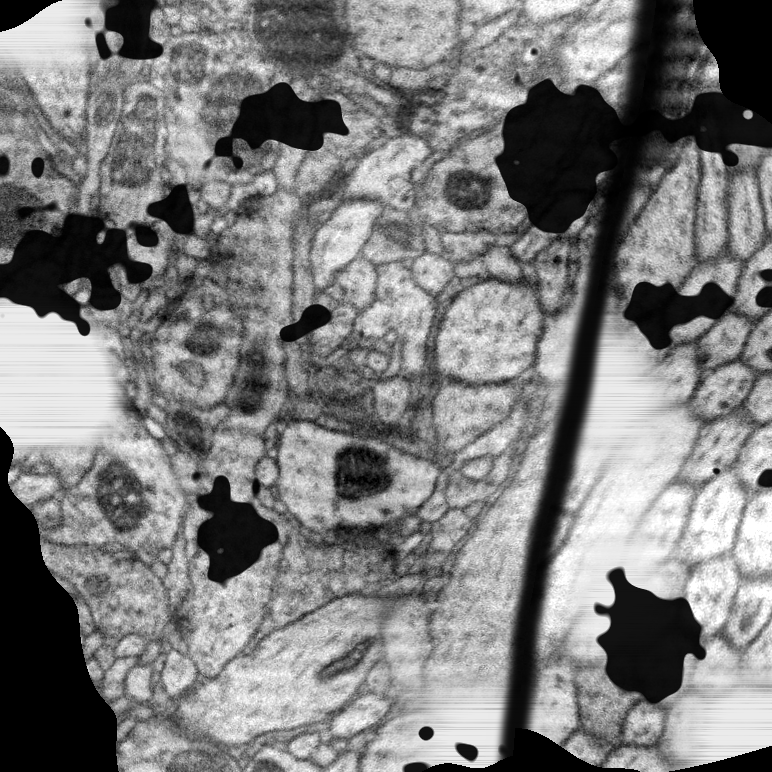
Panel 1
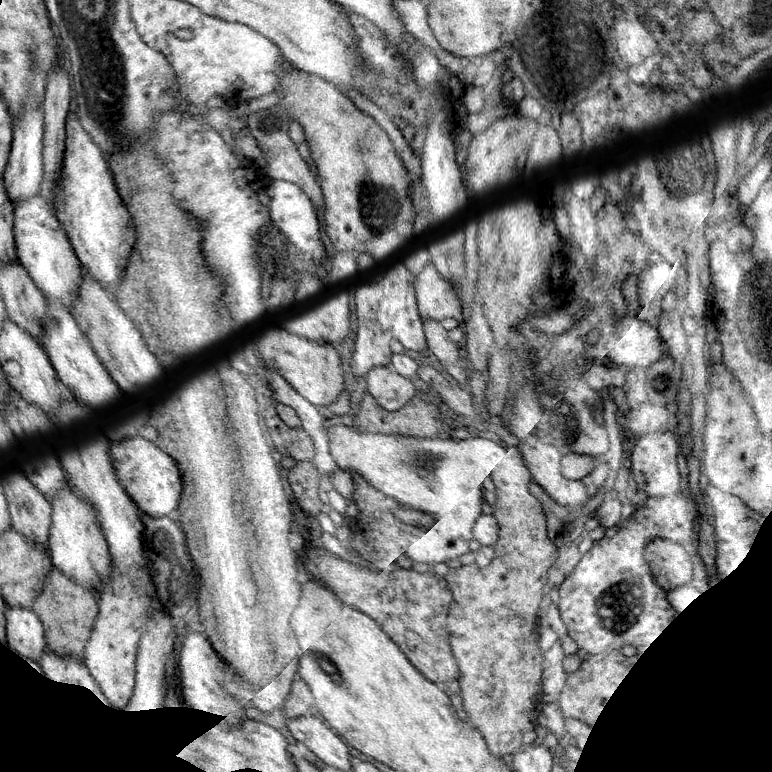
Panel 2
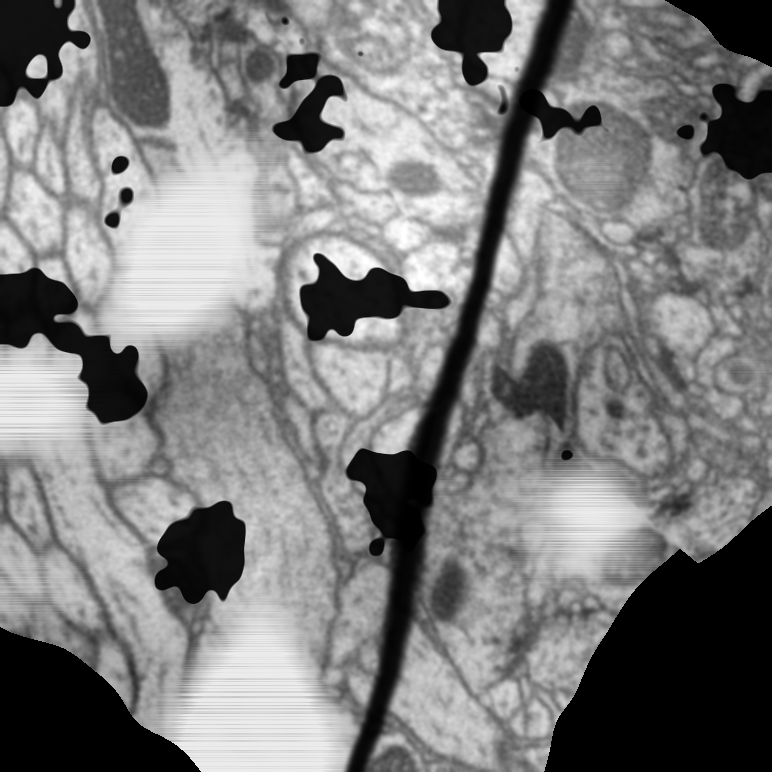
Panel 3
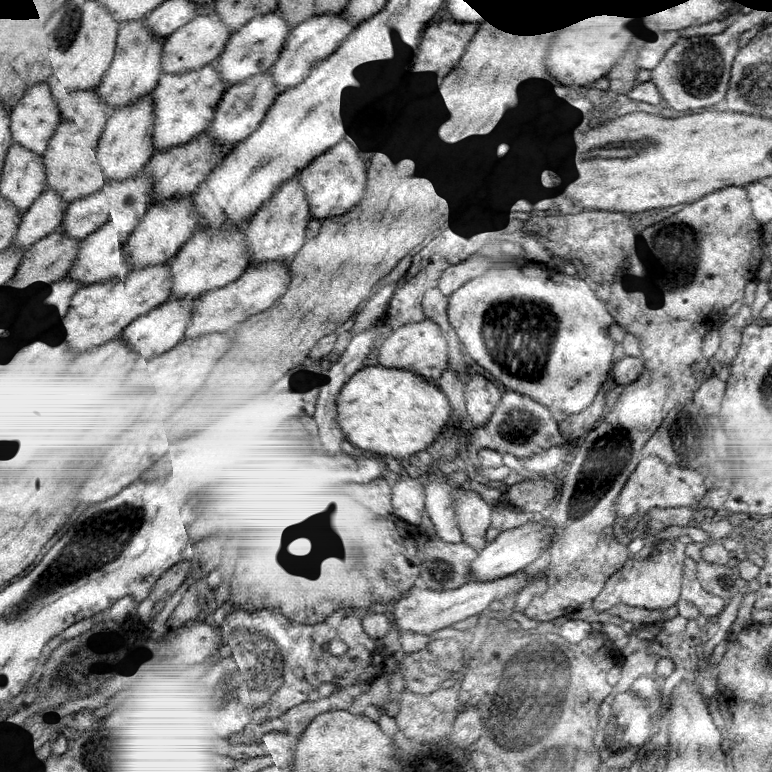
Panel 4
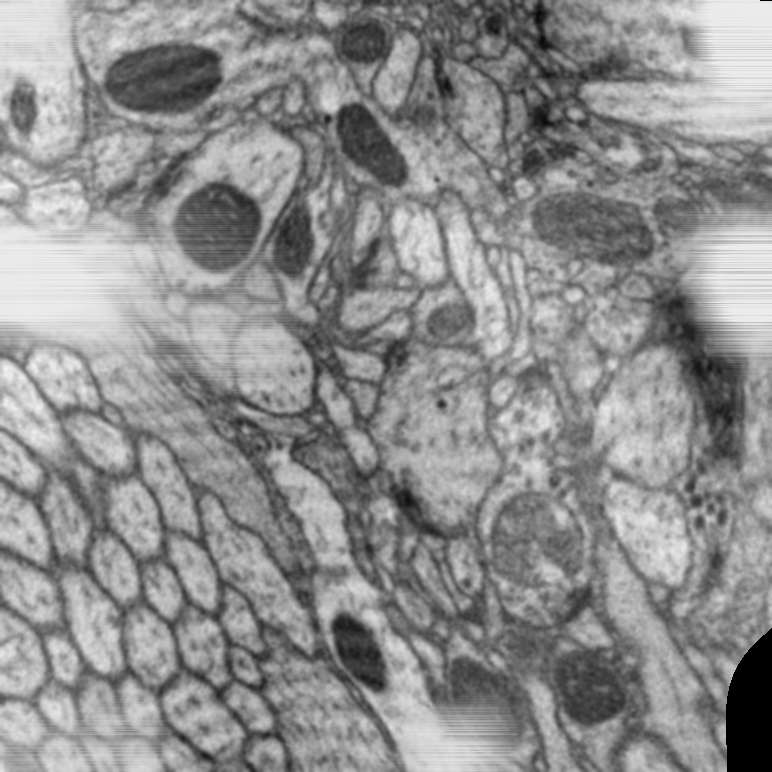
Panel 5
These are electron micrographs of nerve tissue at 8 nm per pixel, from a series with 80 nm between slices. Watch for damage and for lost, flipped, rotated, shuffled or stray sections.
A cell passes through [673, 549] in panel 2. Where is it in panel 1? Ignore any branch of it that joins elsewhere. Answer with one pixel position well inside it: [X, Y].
[69, 455]

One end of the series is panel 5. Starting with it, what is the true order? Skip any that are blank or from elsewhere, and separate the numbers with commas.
5, 4, 3, 1, 2

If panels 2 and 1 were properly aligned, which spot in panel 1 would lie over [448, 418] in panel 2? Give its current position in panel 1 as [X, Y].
[335, 408]

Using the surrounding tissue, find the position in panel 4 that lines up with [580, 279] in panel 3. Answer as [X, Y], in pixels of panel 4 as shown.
[569, 577]

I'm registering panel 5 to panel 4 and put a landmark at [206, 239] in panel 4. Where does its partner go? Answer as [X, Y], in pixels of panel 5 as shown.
[129, 532]

